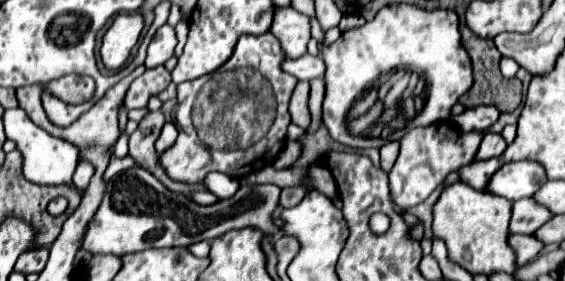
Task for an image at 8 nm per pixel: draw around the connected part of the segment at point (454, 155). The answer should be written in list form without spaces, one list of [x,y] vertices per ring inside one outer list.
[[[448,120],[430,124],[426,128],[412,128],[400,140],[400,156],[388,174],[390,196],[394,206],[398,210],[406,210],[424,202],[444,182],[444,178],[450,172],[470,164],[476,158],[480,142],[482,142],[480,132],[462,132],[454,122]]]

